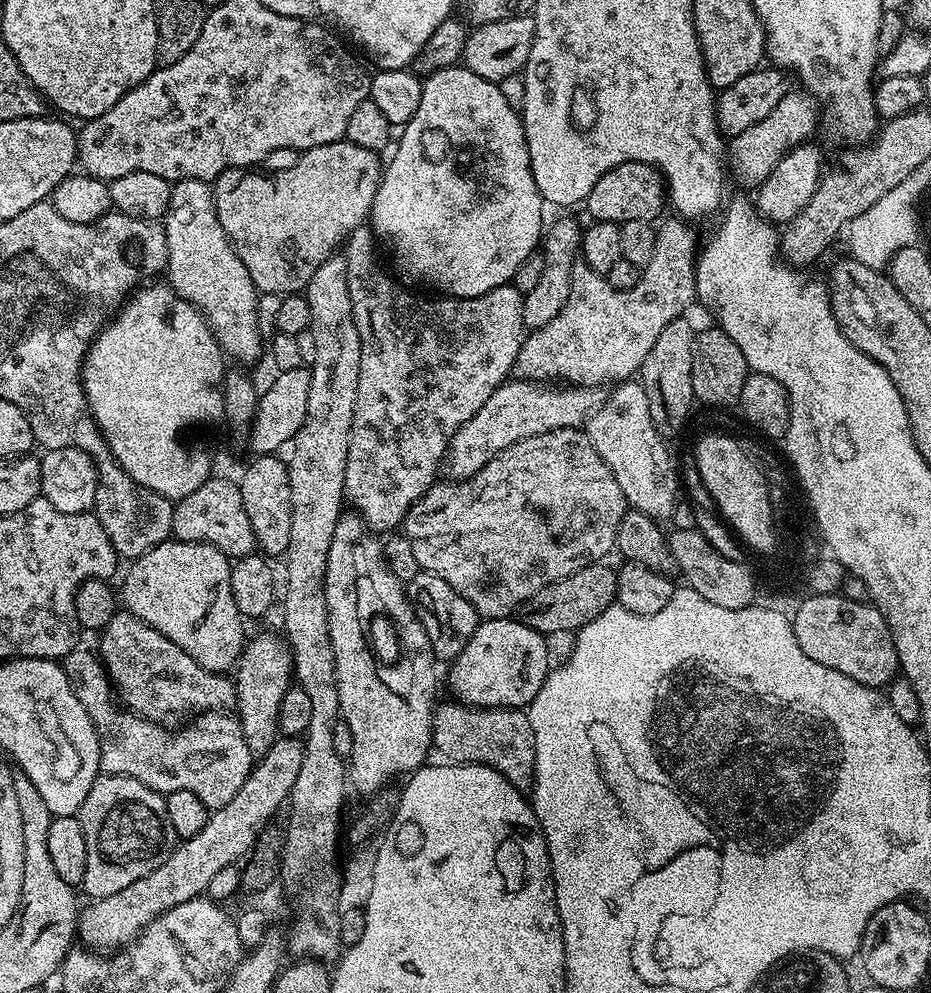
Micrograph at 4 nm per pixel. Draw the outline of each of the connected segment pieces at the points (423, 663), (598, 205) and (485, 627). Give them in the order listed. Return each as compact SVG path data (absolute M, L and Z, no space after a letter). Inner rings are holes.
M359 514L341 515L336 523L336 529L330 542L330 554L326 558L326 574L324 575L324 589L326 590L326 610L328 611L328 625L330 626L330 642L334 646L334 666L336 667L336 685L338 686L338 702L340 703L340 714L350 726L350 738L354 738L354 750L346 757L346 776L360 792L371 794L380 791L381 788L391 785L392 779L399 772L411 773L421 767L429 759L428 752L433 751L432 743L432 717L434 701L436 696L436 667L438 661L432 652L430 638L426 638L426 630L422 630L422 622L418 622L416 612L408 600L405 585L392 573L392 568L384 558L384 546L381 537L373 532L365 524Z
M621 160L613 163L609 172L601 171L594 182L594 190L590 190L586 201L586 209L592 215L593 221L614 222L622 225L631 220L655 221L655 216L666 208L666 185L663 176L656 169L655 164L644 164L640 160Z
M484 618L470 642L451 661L448 688L457 701L474 708L527 709L548 677L548 644L545 633L535 632L519 618Z

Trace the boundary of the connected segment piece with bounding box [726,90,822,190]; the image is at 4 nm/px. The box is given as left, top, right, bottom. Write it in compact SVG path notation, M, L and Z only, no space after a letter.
M789 90L782 102L778 102L778 106L774 106L774 110L770 110L770 114L762 118L762 122L757 122L755 126L742 130L742 134L731 137L726 148L726 164L731 175L732 172L736 175L738 183L745 184L752 188L751 190L759 189L760 184L770 178L772 167L789 150L805 143L811 137L808 135L815 130L820 116L822 120L822 108L815 96L808 95L804 90L799 91Z

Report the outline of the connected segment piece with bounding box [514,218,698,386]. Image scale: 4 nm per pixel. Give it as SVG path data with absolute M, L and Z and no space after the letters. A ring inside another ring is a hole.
M675 219L656 228L654 258L650 258L650 262L642 269L638 286L630 290L614 290L608 279L590 270L583 259L577 258L572 267L570 298L566 298L566 306L562 306L562 310L558 310L558 314L554 314L546 326L529 331L521 339L515 375L537 382L560 381L568 386L597 386L603 380L624 382L635 377L646 354L650 354L654 342L658 342L658 334L662 334L670 322L681 319L685 315L684 308L690 307L696 300L698 240L696 244L696 232L692 229L695 227L683 219Z

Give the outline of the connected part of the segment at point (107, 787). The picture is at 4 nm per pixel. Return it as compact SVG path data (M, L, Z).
M97 775L78 815L82 834L86 834L86 874L82 891L92 900L118 894L118 890L126 890L130 882L138 882L138 878L158 870L178 843L167 817L165 797L129 776Z

